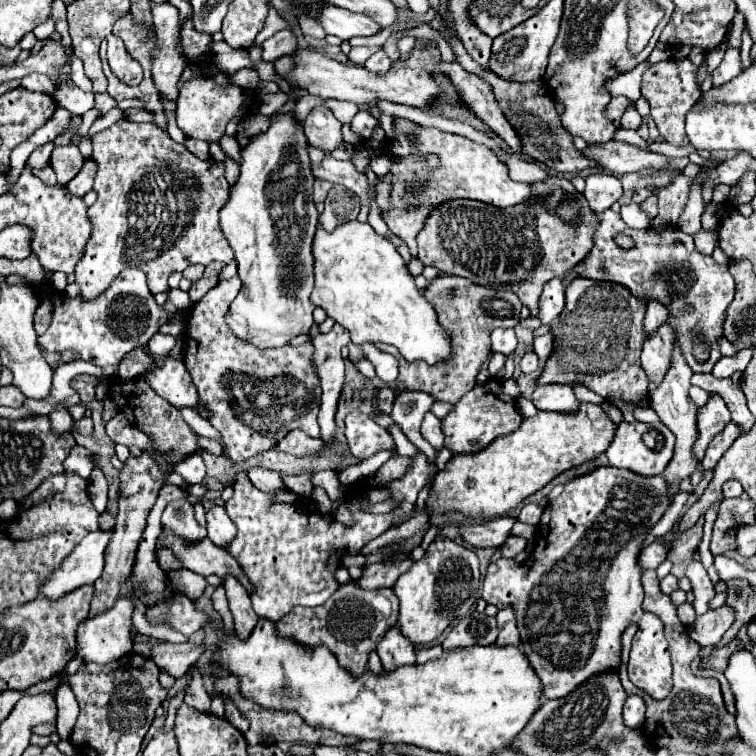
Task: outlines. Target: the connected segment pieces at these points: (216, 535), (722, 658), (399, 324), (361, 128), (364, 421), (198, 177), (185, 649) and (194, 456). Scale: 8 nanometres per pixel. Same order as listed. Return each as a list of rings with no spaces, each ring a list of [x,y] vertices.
[[[214,505],[206,511],[206,529],[208,529],[208,539],[220,547],[230,543],[230,539],[234,539],[236,535],[234,523],[220,505]]]
[[[734,639],[734,641],[730,641],[726,647],[716,649],[710,657],[702,659],[702,665],[704,665],[704,667],[714,667],[714,669],[718,669],[718,671],[724,671],[724,669],[726,669],[726,659],[728,659],[730,653],[736,651],[738,647],[742,647],[742,643],[740,643],[738,639]]]
[[[350,221],[338,225],[334,231],[324,231],[322,227],[318,227],[312,241],[312,257],[314,257],[314,277],[316,277],[314,291],[310,297],[312,303],[326,309],[328,317],[332,317],[336,323],[346,327],[356,345],[364,341],[388,343],[398,347],[404,359],[408,361],[424,359],[430,365],[438,363],[438,359],[450,357],[450,343],[446,331],[438,325],[436,311],[416,289],[414,277],[408,273],[406,263],[396,251],[396,247],[388,239],[380,237],[370,227],[370,223]]]
[[[358,111],[352,119],[352,131],[358,133],[362,139],[370,139],[374,127],[376,127],[376,119],[368,111]]]
[[[352,411],[345,419],[345,435],[350,451],[356,459],[372,457],[378,451],[392,451],[394,457],[398,455],[396,443],[392,441],[390,433],[376,425],[368,415],[362,411]]]
[[[120,119],[112,127],[96,133],[92,137],[92,145],[92,159],[98,167],[94,179],[98,199],[88,207],[92,235],[86,243],[84,257],[76,265],[76,283],[80,283],[82,297],[92,299],[94,295],[100,295],[118,277],[118,273],[128,267],[144,271],[148,277],[148,289],[156,295],[168,291],[170,273],[184,271],[192,263],[210,265],[212,261],[234,261],[234,255],[218,227],[218,211],[222,203],[226,203],[226,191],[230,189],[224,177],[224,163],[212,157],[204,161],[198,159],[184,145],[172,141],[172,137],[154,123],[130,123],[126,119]]]
[[[158,643],[152,645],[150,659],[158,665],[160,671],[166,673],[186,673],[202,655],[204,647],[196,647],[192,643]]]
[[[200,451],[190,453],[188,459],[182,459],[182,461],[174,463],[174,473],[184,477],[186,483],[200,483],[206,475],[206,465],[200,457]]]

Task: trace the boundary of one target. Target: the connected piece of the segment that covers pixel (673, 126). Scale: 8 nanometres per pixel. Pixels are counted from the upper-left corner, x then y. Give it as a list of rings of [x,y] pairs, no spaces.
[[[690,59],[680,61],[660,61],[656,65],[650,65],[648,71],[642,75],[642,95],[650,103],[650,115],[654,117],[660,135],[678,147],[688,145],[684,131],[684,117],[692,109],[692,105],[698,101],[700,87],[696,83],[696,65]]]

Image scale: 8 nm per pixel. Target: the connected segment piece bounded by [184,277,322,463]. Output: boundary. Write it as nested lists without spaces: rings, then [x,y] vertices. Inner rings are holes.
[[[220,279],[214,289],[210,289],[192,309],[186,321],[184,333],[184,365],[192,377],[192,383],[198,391],[200,405],[208,413],[208,421],[220,433],[222,455],[230,461],[244,461],[262,451],[268,451],[278,443],[288,431],[302,429],[310,437],[320,435],[316,423],[318,403],[320,403],[320,379],[312,369],[312,343],[298,347],[286,345],[274,351],[256,349],[250,343],[242,343],[230,335],[224,325],[224,313],[228,305],[240,291],[240,279]],[[288,377],[288,405],[274,405],[278,397],[274,393]],[[262,413],[274,413],[274,433],[260,431]],[[290,415],[290,419],[288,419]],[[258,427],[258,431],[256,431]]]

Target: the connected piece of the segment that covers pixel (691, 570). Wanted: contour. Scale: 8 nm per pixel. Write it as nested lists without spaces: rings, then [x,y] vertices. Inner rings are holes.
[[[692,561],[686,569],[686,577],[692,581],[692,591],[696,595],[692,607],[696,611],[696,615],[704,615],[706,611],[710,611],[710,601],[714,599],[716,591],[714,591],[714,585],[706,573],[706,569],[702,567],[702,563],[698,561]]]

